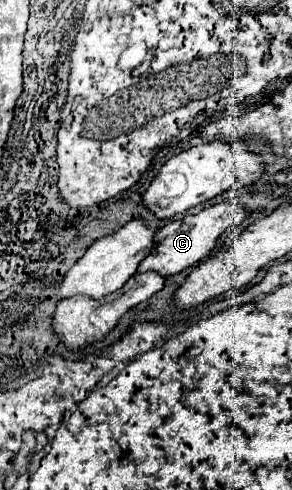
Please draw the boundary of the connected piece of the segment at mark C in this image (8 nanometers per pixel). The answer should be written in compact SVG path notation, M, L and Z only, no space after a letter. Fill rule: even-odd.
M220 202L220 204L214 204L206 210L202 210L200 214L184 216L182 220L168 222L164 228L160 228L154 234L154 252L156 254L150 252L140 262L138 274L140 272L156 272L162 278L168 278L172 274L178 274L178 272L198 264L202 258L206 258L210 254L218 236L224 234L232 224L240 224L244 218L246 218L246 210L242 206L238 206L236 202Z

